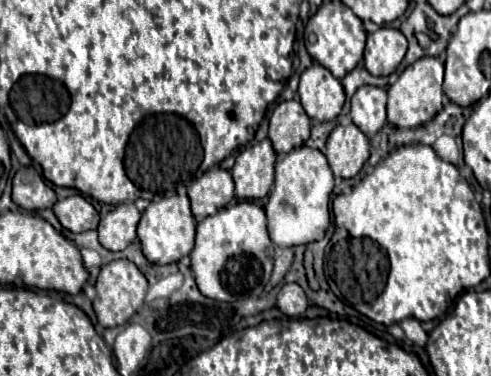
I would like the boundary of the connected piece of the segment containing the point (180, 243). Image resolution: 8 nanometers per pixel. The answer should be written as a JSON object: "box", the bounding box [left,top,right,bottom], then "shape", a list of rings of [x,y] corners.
{"box":[138,184,196,265],"shape":[[[184,184],[178,185],[176,192],[169,197],[167,195],[154,197],[138,223],[138,239],[142,243],[144,257],[156,265],[176,263],[184,255],[188,255],[194,247],[194,231],[196,231],[196,221],[190,211],[190,201]]]}

